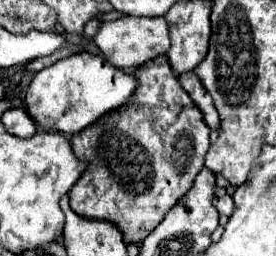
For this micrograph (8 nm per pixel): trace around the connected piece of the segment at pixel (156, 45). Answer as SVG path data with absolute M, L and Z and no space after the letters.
M119 17L99 25L93 43L115 67L139 67L169 49L169 27L163 17Z

